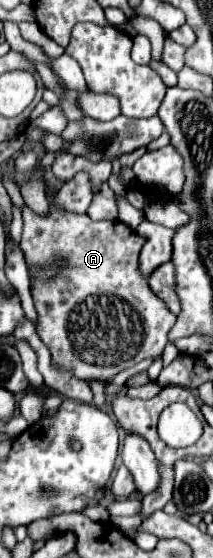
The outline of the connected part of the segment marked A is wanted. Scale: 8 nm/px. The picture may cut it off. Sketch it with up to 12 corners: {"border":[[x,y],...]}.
{"border":[[25,206],[19,246],[53,366],[107,382],[163,354],[177,316],[141,236]]}

